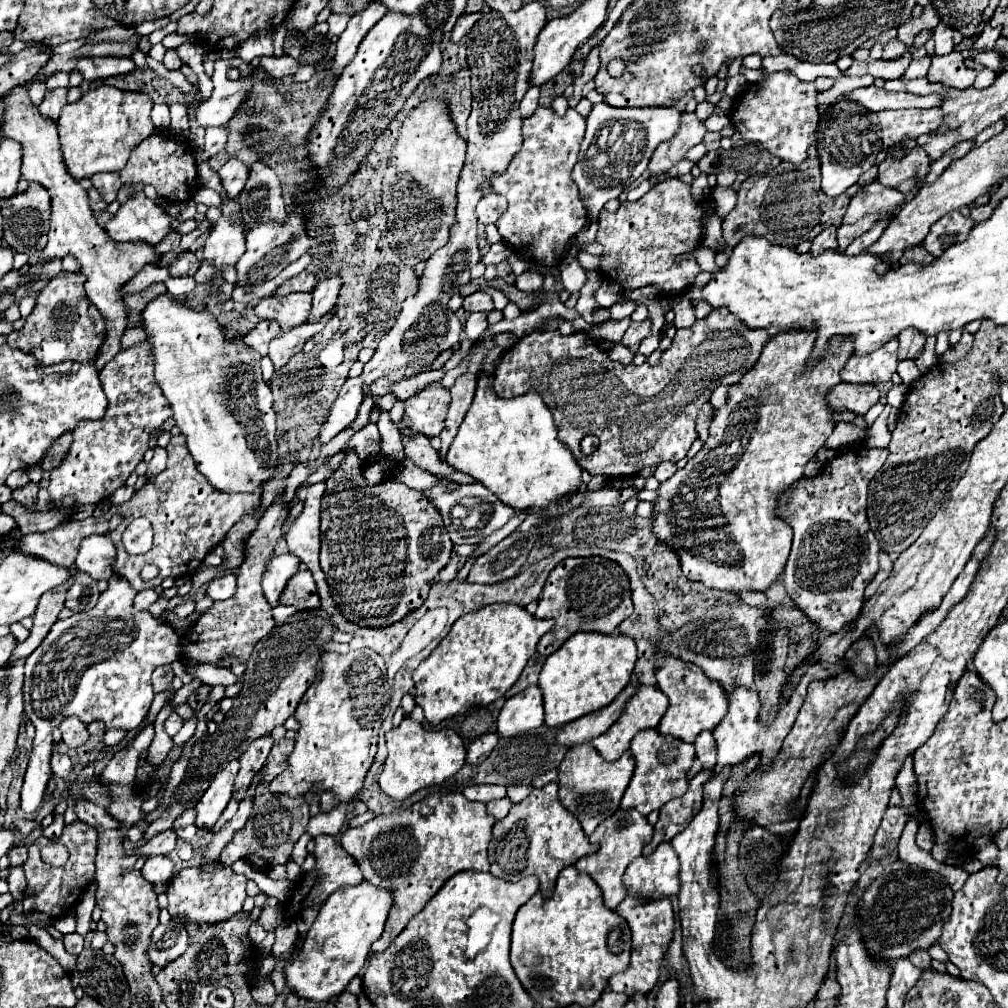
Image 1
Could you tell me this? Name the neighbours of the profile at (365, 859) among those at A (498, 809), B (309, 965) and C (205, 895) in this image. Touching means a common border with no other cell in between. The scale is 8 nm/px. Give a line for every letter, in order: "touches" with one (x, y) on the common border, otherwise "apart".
A: touches (489, 814)
B: touches (388, 910)
C: apart

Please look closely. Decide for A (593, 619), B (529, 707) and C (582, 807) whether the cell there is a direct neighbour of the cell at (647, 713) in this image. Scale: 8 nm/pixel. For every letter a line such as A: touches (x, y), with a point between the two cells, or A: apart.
A: apart
B: apart
C: touches (602, 756)

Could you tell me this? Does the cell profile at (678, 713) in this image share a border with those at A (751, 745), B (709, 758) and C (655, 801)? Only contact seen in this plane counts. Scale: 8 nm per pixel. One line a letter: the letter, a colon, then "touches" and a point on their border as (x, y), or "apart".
A: touches (724, 716)
B: touches (700, 732)
C: touches (673, 736)

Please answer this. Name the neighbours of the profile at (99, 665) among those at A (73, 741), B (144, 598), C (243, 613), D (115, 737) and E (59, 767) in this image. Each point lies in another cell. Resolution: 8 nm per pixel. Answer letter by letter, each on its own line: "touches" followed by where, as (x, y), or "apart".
A: touches (75, 716)
B: touches (134, 606)
C: touches (181, 648)
D: touches (116, 728)
E: touches (49, 765)

